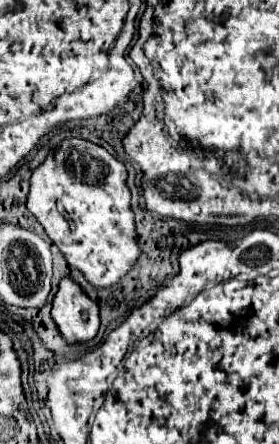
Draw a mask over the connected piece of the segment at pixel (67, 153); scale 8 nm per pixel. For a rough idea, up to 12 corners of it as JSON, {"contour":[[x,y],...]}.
{"contour":[[64,140],[28,212],[94,288],[142,254],[122,162]]}

